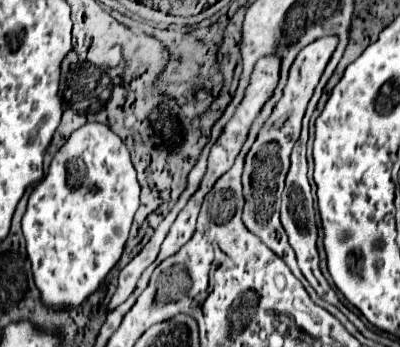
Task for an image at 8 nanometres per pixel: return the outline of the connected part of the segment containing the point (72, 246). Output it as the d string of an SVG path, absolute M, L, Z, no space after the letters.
M84 124L66 140L54 156L48 174L38 182L30 194L22 230L26 238L26 252L32 264L34 284L40 290L40 300L46 308L76 308L104 282L108 272L122 256L132 218L140 204L140 184L130 162L128 148L106 124Z

